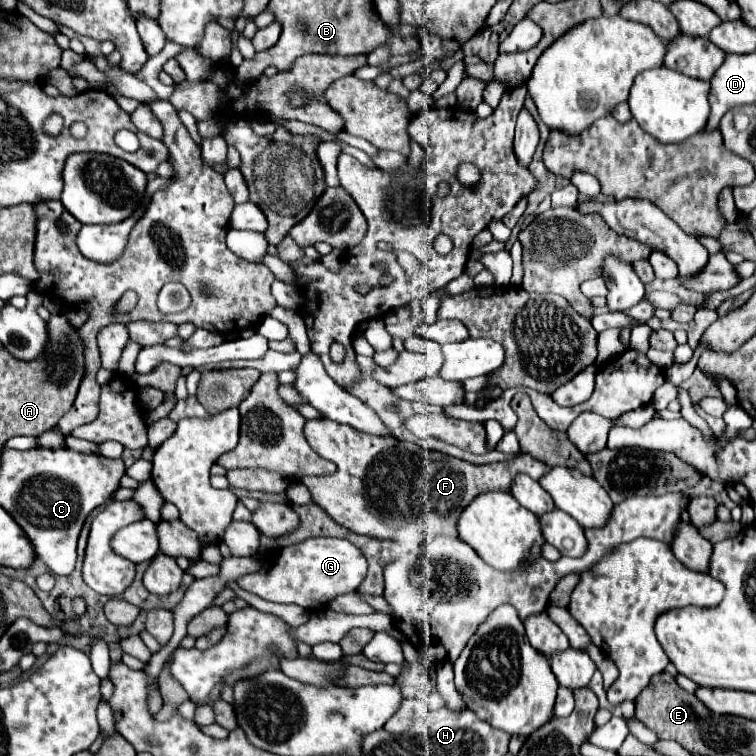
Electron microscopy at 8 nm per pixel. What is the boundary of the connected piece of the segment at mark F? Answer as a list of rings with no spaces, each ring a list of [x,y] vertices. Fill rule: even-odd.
[[[325,417],[309,419],[305,423],[305,437],[323,459],[337,465],[337,473],[333,475],[307,476],[300,480],[311,491],[313,503],[353,533],[375,539],[401,541],[415,527],[415,521],[431,513],[437,515],[439,535],[457,537],[459,515],[477,495],[489,491],[511,493],[513,479],[519,473],[539,481],[551,471],[549,465],[527,453],[517,453],[509,461],[473,465],[439,451],[427,451],[393,435],[369,435]]]

